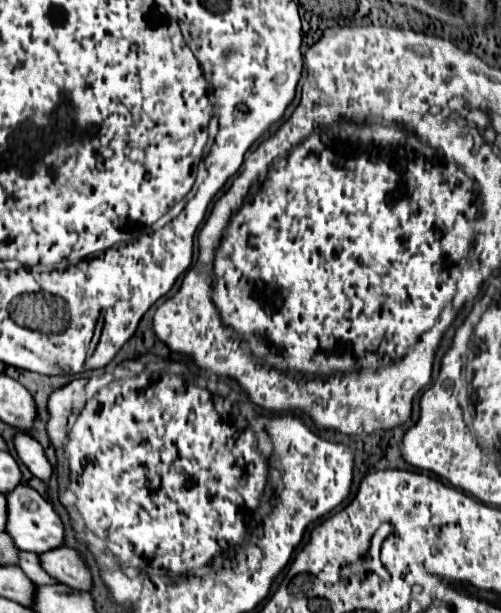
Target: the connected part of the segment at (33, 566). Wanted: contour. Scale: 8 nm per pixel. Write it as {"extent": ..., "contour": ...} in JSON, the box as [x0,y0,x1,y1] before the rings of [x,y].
{"extent":[18,552,54,584],"contour":[[[18,552],[18,566],[22,568],[22,572],[34,582],[34,584],[54,584],[54,578],[50,578],[38,562],[38,554],[34,552]]]}

